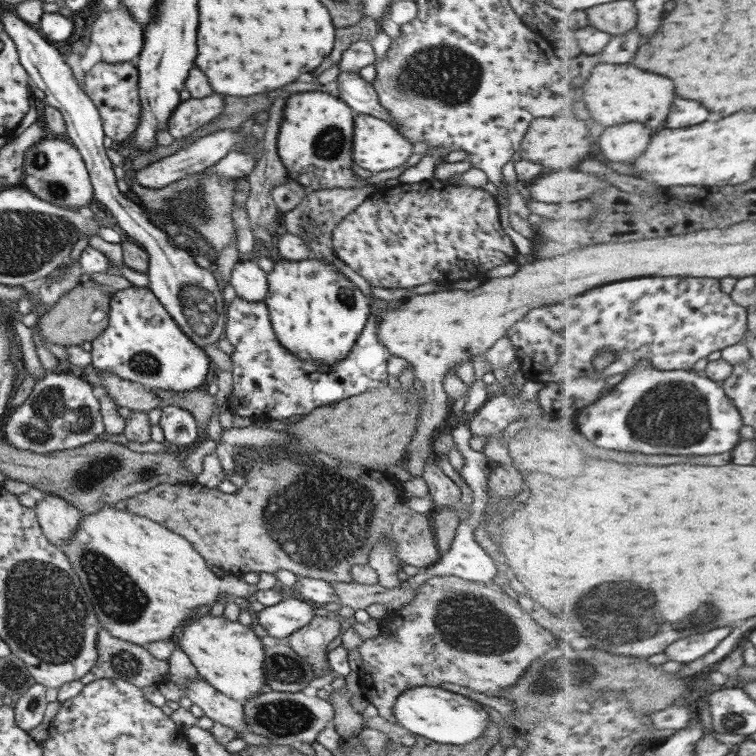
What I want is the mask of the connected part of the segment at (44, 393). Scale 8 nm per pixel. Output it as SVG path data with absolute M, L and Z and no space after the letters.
M66 370L46 373L31 396L8 416L4 439L18 450L36 453L68 451L96 441L96 436L105 431L97 394L97 389L77 374Z

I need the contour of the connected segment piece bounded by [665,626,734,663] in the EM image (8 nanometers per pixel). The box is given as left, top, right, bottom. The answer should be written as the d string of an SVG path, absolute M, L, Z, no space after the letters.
M726 626L726 628L706 631L704 634L696 634L690 638L682 638L671 644L665 654L669 656L670 661L694 662L694 660L706 656L708 652L712 652L714 648L718 648L732 634L733 630L732 626Z

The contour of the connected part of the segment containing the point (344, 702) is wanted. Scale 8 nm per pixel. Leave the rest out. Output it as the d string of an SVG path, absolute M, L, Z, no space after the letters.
M352 670L345 676L345 685L340 690L334 690L329 694L329 703L334 706L335 716L333 722L335 729L341 738L347 740L350 737L358 737L363 729L363 717L348 701L350 698L362 692L363 686L359 684L359 673Z

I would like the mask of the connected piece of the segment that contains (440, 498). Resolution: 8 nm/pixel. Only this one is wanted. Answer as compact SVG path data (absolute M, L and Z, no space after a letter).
M432 458L427 461L422 478L428 486L434 508L450 508L460 502L460 488L442 472Z

